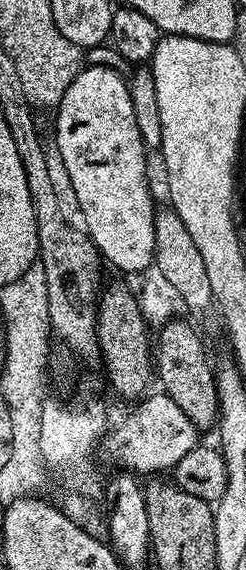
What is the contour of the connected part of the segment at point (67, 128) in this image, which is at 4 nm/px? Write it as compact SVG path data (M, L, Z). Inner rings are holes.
M84 65L69 84L55 114L54 149L59 152L62 173L67 173L75 202L83 213L82 225L104 259L127 274L146 271L154 260L154 222L157 213L146 184L146 156L148 149L138 131L133 103L130 100L128 79L107 66Z

